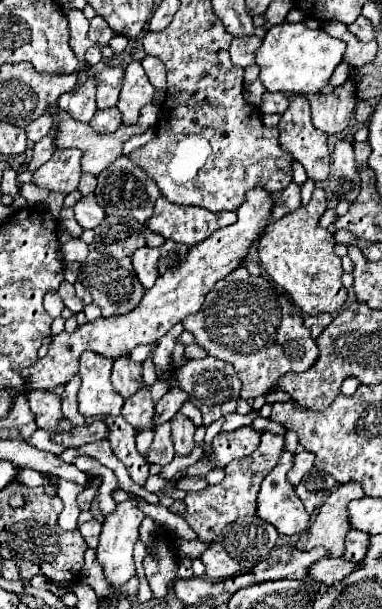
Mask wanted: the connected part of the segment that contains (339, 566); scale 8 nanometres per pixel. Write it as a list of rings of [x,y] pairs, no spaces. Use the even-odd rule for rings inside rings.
[[[323,558],[309,570],[309,578],[315,578],[317,582],[331,586],[331,584],[343,580],[347,574],[351,574],[353,568],[357,568],[357,566],[359,566],[359,562],[349,562],[345,558]]]

